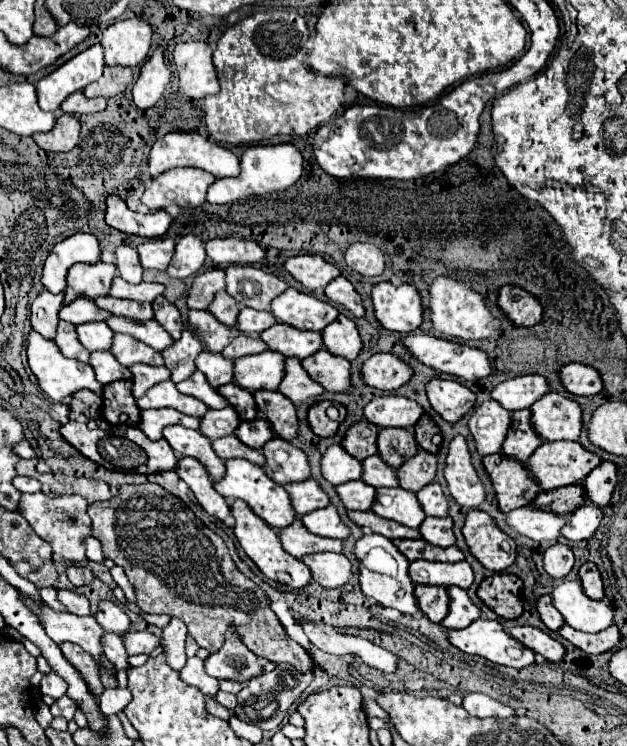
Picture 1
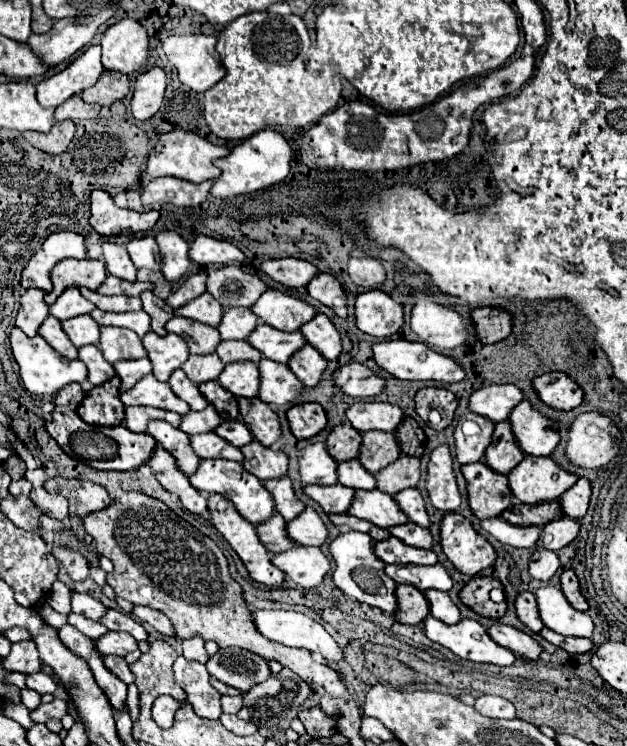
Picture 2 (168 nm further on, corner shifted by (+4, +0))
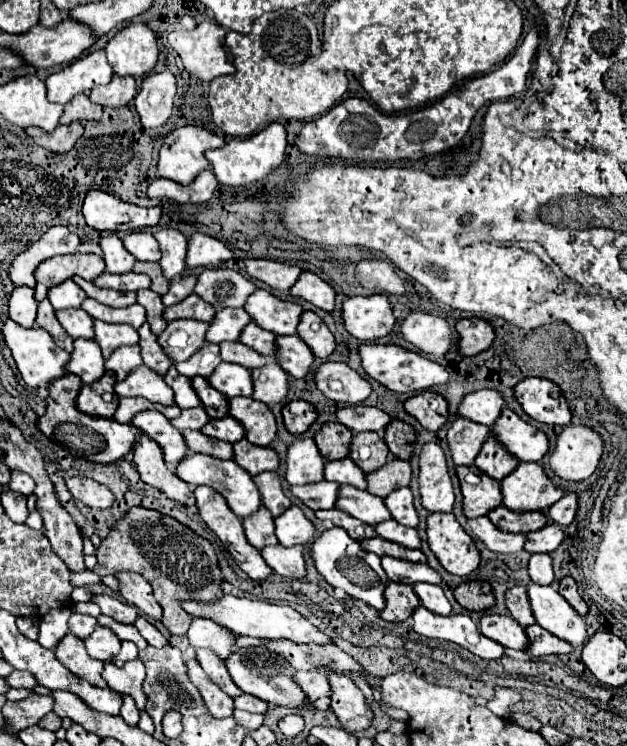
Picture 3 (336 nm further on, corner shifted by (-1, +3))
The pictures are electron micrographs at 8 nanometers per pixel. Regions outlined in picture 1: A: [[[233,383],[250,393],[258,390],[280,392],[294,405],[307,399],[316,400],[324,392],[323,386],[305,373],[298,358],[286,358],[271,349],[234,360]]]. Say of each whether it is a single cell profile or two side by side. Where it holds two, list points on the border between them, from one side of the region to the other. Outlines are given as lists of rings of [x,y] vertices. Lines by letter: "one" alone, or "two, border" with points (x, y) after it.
A: two, border (286, 358), (284, 360), (284, 373), (276, 390)

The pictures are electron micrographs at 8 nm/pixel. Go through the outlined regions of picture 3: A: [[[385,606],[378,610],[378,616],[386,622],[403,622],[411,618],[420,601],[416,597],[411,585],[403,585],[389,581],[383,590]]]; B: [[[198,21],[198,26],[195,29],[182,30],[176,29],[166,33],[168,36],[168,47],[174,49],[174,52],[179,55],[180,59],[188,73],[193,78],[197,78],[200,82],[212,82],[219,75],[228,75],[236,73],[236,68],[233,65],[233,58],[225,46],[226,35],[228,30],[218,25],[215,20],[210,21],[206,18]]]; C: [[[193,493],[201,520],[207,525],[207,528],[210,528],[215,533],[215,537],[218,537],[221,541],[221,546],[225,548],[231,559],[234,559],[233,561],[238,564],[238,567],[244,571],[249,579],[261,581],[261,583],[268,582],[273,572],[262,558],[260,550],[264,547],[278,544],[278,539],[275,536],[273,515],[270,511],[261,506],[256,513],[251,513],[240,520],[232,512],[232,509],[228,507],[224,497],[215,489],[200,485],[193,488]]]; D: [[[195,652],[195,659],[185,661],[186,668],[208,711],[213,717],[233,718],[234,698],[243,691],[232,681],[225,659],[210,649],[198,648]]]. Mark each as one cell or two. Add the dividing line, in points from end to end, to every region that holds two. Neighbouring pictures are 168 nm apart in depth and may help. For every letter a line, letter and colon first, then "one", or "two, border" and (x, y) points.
A: one
B: one
C: two, border (241, 520), (243, 535), (259, 550)
D: two, border (195, 658), (201, 668), (233, 698)

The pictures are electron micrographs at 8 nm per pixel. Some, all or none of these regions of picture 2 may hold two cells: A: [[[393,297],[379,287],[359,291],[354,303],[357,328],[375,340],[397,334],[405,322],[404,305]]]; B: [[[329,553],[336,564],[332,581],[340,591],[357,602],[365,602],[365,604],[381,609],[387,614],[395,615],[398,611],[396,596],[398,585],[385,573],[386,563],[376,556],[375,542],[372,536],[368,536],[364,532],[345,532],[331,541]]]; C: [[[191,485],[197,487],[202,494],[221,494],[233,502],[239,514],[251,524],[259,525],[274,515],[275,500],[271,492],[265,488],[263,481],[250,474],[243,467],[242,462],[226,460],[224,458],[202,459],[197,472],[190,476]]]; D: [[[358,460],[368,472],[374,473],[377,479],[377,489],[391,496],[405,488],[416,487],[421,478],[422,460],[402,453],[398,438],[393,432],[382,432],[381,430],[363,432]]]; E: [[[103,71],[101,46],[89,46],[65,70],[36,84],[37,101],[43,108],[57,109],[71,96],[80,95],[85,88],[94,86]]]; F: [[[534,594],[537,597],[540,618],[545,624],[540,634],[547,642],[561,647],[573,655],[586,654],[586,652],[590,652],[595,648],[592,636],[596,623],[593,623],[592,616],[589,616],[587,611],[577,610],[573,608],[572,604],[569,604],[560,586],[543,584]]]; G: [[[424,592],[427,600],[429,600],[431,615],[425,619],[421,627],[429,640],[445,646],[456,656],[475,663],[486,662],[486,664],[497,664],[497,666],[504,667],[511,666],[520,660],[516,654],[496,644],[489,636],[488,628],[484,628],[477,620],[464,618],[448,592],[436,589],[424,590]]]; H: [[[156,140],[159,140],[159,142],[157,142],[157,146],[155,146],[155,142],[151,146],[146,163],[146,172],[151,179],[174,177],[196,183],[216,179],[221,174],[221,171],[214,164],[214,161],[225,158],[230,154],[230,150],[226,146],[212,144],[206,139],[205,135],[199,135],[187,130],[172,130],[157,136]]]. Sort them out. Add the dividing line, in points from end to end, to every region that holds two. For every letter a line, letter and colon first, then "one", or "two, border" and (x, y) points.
A: one
B: one
C: one
D: two, border (402, 453), (388, 464), (375, 475)
E: one
F: two, border (545, 627), (550, 627), (563, 635), (591, 638)
G: two, border (430, 615), (450, 624), (463, 618)
H: one

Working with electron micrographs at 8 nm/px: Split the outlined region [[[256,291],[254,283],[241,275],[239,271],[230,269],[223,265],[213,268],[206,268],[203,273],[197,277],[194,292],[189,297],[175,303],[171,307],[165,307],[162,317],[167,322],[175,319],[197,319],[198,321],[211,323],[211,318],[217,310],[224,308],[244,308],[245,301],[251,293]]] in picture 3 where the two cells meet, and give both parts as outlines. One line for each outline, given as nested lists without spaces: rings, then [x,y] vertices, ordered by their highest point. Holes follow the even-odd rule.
[[[223,265],[206,268],[197,277],[193,294],[217,311],[244,308],[247,297],[254,291],[256,286],[250,279]]]
[[[191,294],[180,303],[165,307],[162,317],[167,322],[175,321],[175,319],[197,319],[210,324],[215,312],[216,310],[207,305],[205,301],[202,301],[200,297]]]

